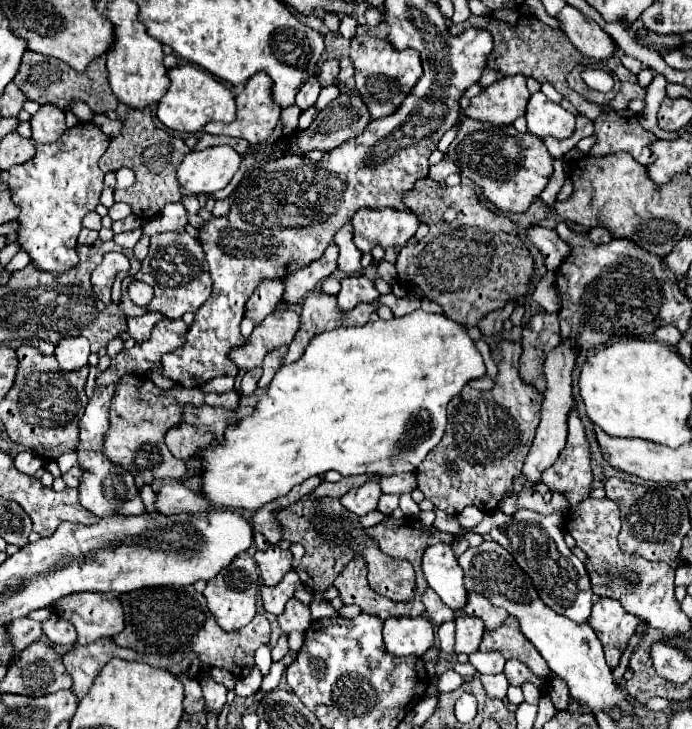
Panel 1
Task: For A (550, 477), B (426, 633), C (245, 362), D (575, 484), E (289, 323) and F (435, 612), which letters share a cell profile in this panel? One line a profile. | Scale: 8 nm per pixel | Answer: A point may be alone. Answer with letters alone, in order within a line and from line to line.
A D
B
C E
F

